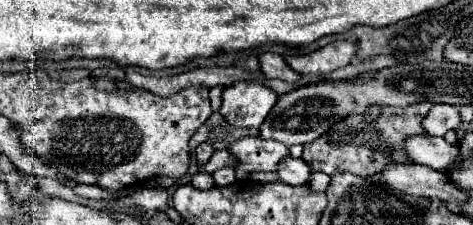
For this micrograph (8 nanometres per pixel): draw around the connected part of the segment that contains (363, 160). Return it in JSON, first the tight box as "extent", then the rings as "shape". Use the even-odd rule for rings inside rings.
{"extent":[303,105,431,177],"shape":[[[409,105],[409,109],[371,109],[367,115],[347,117],[341,129],[333,129],[329,137],[321,137],[335,139],[335,145],[329,145],[327,141],[313,141],[313,145],[305,145],[303,161],[311,167],[311,171],[325,173],[329,177],[343,171],[359,177],[371,177],[387,163],[409,163],[405,151],[401,149],[403,139],[425,133],[421,119],[429,113],[429,109],[431,105]]]}

